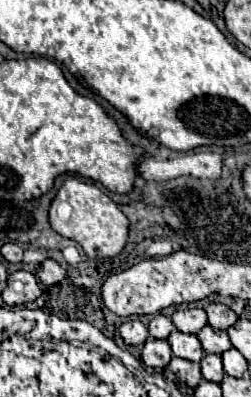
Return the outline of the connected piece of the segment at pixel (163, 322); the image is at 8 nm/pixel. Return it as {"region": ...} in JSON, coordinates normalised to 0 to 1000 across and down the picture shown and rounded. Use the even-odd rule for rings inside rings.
{"region":[[[618,793],[594,814],[594,839],[618,854],[665,854],[689,829],[697,829],[697,819],[665,793]]]}

